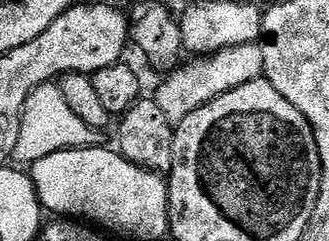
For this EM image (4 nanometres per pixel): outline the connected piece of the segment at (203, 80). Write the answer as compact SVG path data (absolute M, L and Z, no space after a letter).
M248 42L239 46L229 46L223 50L217 50L215 54L194 56L191 62L179 65L169 73L169 76L158 86L158 91L152 94L157 102L160 112L168 116L172 124L182 122L196 108L204 108L212 100L216 100L224 92L232 88L240 88L240 84L248 84L252 80L263 77L264 56L261 45Z

